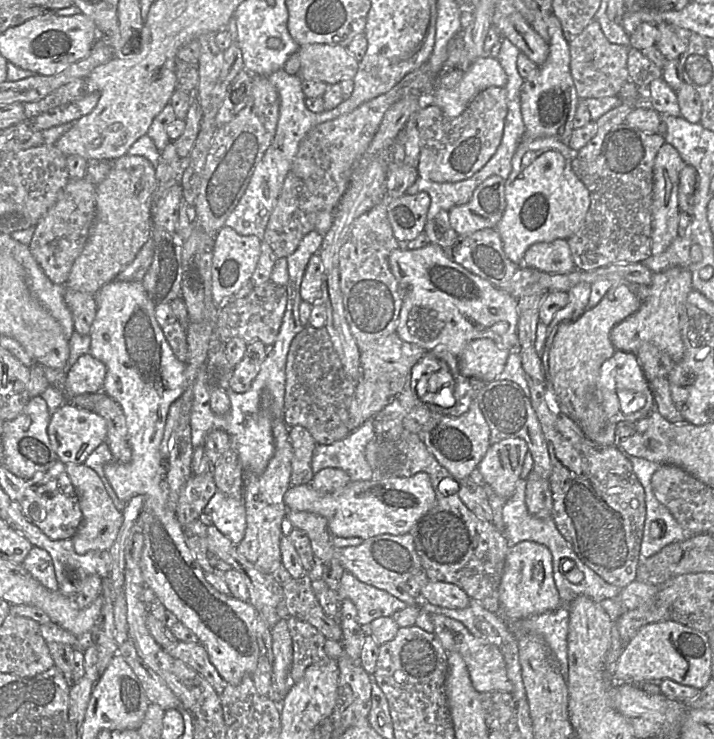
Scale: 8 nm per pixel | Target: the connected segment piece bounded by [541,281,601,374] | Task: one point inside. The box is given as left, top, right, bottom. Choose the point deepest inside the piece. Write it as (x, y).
(579, 296)

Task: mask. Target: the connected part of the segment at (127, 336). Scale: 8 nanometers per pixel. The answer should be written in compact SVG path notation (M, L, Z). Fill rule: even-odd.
M115 279L100 288L93 295L96 315L91 325L90 355L106 367L102 391L121 406L126 419L127 440L131 448L131 460L120 463L113 460L104 466L104 473L122 505L136 495L144 496L141 509L143 546L140 569L146 587L149 587L167 610L173 613L198 637L207 650L210 662L219 674L230 684L239 684L257 667L261 654L265 654L265 643L260 636L260 614L248 601L242 601L230 594L218 591L210 584L204 570L193 556L184 539L184 527L176 513L167 509L168 487L166 465L160 452L169 408L193 383L188 379L188 366L173 353L161 327L155 319L155 305L147 296L142 282L127 282Z

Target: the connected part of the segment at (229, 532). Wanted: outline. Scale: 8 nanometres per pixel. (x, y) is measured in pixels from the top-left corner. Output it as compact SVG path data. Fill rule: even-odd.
M217 491L205 506L203 514L235 546L241 542L246 529L243 499L236 499Z

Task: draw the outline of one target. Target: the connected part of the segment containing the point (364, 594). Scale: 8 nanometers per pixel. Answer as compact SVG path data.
M347 570L342 574L340 583L340 599L343 597L351 599L357 610L356 622L361 626L368 626L373 620L380 617L392 617L398 610L404 609L408 606L407 603L396 598L390 593L361 582Z

